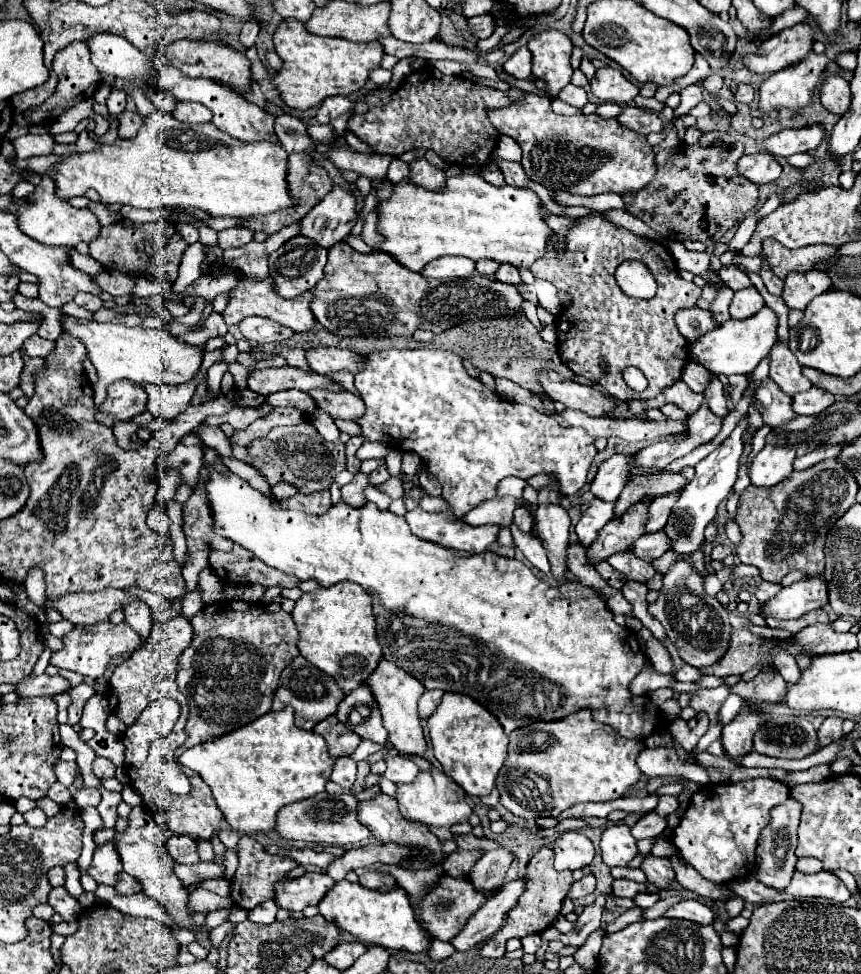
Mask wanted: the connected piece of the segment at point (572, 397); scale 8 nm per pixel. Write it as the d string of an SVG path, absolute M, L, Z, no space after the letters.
M539 372L537 382L551 400L561 402L565 408L581 410L593 416L611 414L615 408L613 400L605 398L595 386L583 386L569 378L561 378L557 372Z

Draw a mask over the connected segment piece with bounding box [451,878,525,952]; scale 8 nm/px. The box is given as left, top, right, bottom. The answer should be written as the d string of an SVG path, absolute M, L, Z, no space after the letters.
M513 880L509 884L505 884L501 890L497 890L497 894L493 898L489 898L481 910L477 910L477 914L473 914L473 918L469 918L469 922L465 924L465 930L461 930L461 934L457 934L457 938L453 938L453 946L457 952L465 952L469 948L473 948L479 942L489 940L501 926L505 914L517 904L519 894L525 890L525 880Z

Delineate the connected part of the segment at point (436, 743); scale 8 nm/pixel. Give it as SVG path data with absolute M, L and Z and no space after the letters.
M445 694L433 718L427 720L429 738L435 750L435 758L443 766L443 772L449 774L469 796L487 796L493 786L499 768L507 758L507 734L503 726L489 714L479 702L463 694Z

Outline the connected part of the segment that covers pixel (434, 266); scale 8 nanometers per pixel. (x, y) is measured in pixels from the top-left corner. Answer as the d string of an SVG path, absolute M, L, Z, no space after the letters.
M461 256L437 258L425 266L419 274L425 278L465 278L475 272L475 262Z

